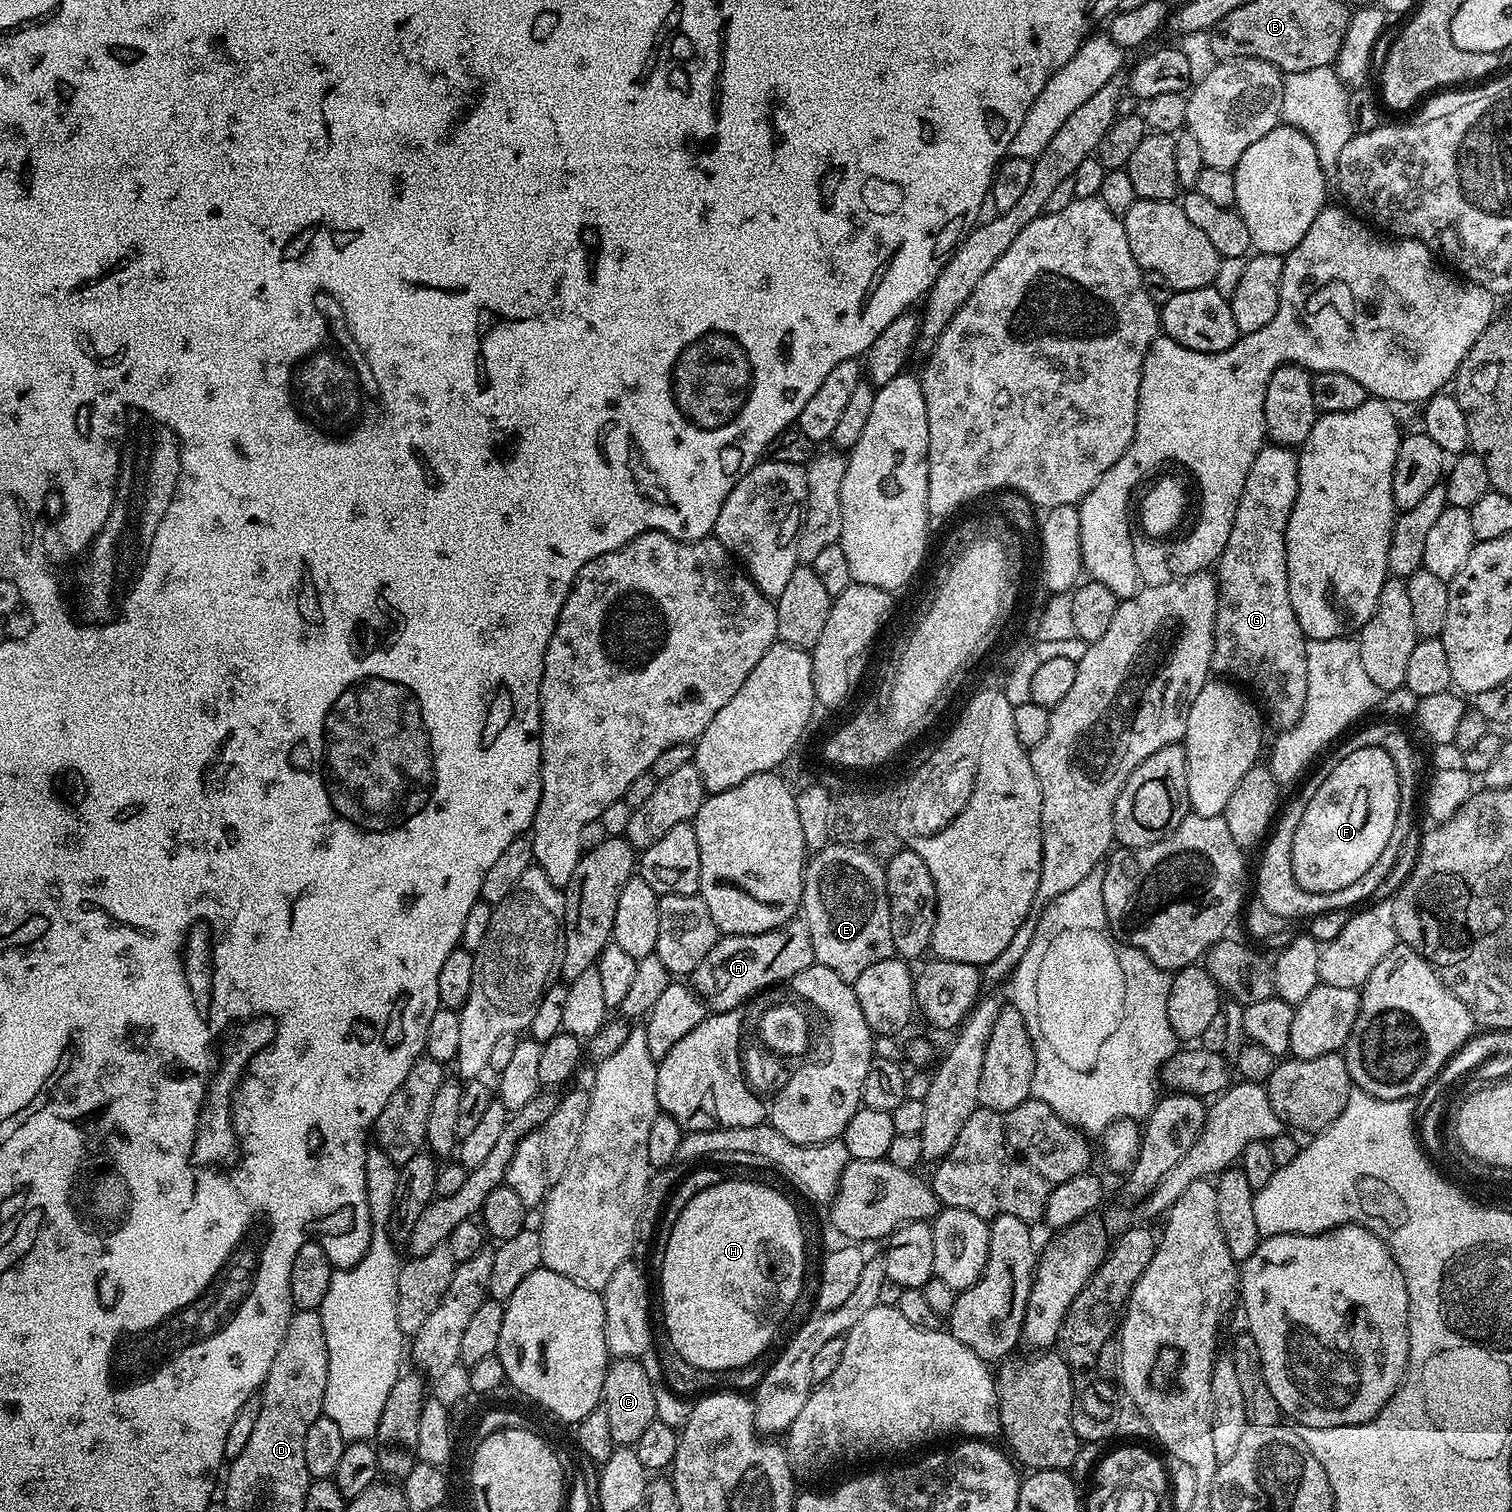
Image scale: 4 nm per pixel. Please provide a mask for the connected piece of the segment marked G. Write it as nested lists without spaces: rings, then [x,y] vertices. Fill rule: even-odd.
[[[1271,442],[1265,443],[1254,458],[1254,466],[1250,466],[1250,474],[1246,474],[1246,486],[1238,498],[1238,510],[1234,514],[1230,542],[1226,542],[1226,550],[1222,550],[1218,561],[1220,597],[1216,611],[1212,672],[1243,686],[1259,701],[1262,708],[1264,703],[1263,711],[1266,716],[1268,711],[1269,718],[1280,730],[1293,728],[1303,716],[1306,706],[1308,640],[1294,614],[1294,606],[1290,606],[1286,562],[1286,526],[1290,522],[1290,514],[1294,510],[1298,494],[1299,469],[1300,462],[1293,449]]]

